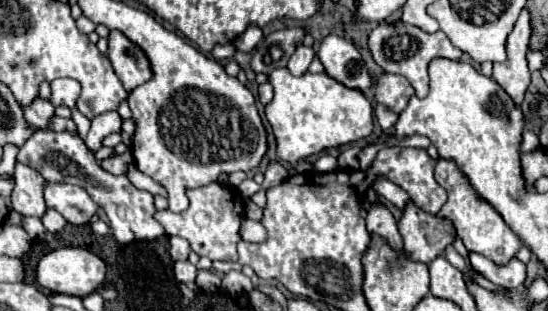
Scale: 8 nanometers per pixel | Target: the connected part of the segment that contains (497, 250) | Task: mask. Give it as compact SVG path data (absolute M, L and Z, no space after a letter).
M441 158L437 168L435 168L435 178L449 194L447 202L439 210L439 216L445 216L453 222L457 236L463 240L467 250L469 252L481 252L483 256L487 256L495 264L507 264L515 256L515 252L521 248L521 240L503 222L501 214L487 200L483 200L479 196L479 192L471 186L469 178L459 170L459 166L455 166L455 162Z

